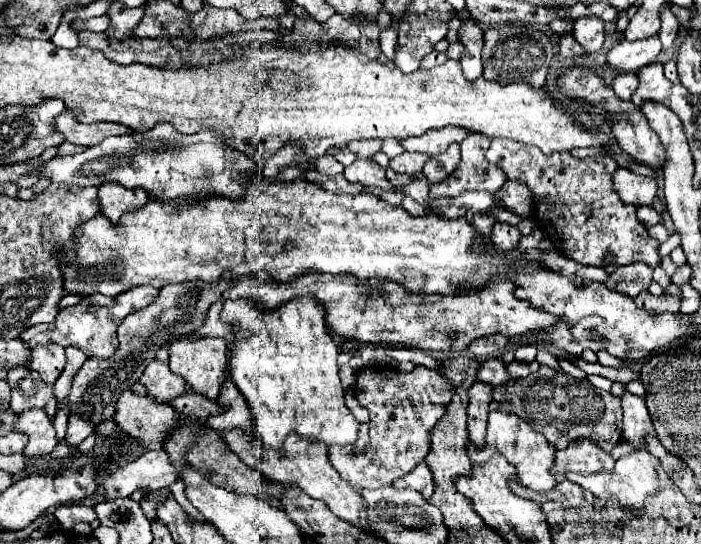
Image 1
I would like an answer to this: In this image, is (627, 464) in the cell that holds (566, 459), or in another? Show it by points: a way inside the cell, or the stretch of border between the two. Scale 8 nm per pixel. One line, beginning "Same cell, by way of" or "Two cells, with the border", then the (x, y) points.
Two cells, with the border (572, 473), (582, 474), (585, 476), (594, 475), (594, 473), (599, 472), (608, 472), (609, 474), (612, 474), (613, 466), (615, 466), (615, 461)

